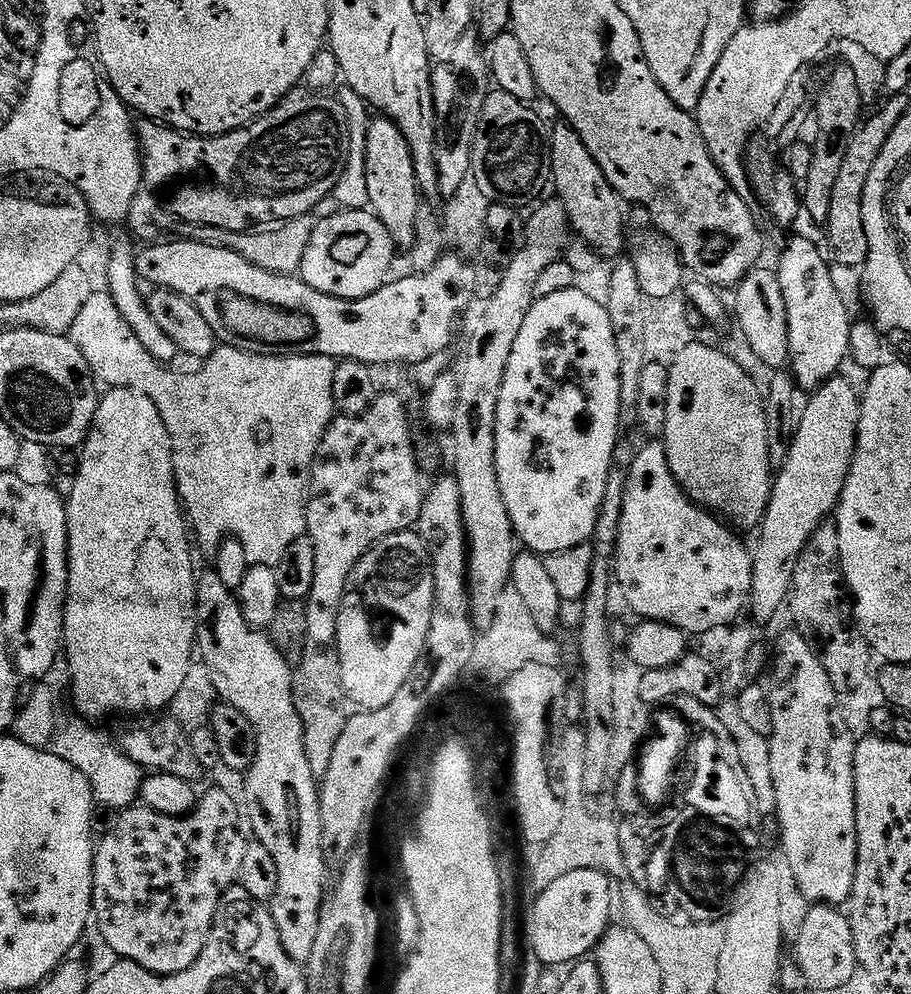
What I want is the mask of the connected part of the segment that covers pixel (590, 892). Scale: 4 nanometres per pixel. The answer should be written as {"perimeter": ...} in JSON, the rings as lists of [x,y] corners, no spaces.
{"perimeter":[[[589,868],[573,870],[571,874],[562,874],[562,878],[550,882],[550,886],[539,889],[537,896],[540,897],[533,902],[532,909],[528,912],[528,920],[526,916],[522,928],[526,933],[527,947],[537,954],[544,966],[568,966],[577,960],[585,959],[599,945],[600,939],[613,923],[614,881],[604,872]]]}

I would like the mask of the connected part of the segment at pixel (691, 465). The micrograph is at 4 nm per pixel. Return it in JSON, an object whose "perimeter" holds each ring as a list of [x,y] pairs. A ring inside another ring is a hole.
{"perimeter":[[[688,342],[684,349],[673,357],[668,373],[670,374],[670,394],[668,395],[668,405],[666,406],[666,426],[662,443],[666,450],[666,458],[674,478],[680,483],[680,489],[701,508],[723,518],[733,529],[740,528],[759,529],[764,521],[764,515],[768,509],[768,503],[772,497],[772,482],[774,479],[774,458],[766,446],[766,414],[764,413],[764,396],[762,388],[752,381],[752,376],[736,360],[731,360],[724,352],[719,352],[716,348],[711,348],[708,344],[694,344]]]}

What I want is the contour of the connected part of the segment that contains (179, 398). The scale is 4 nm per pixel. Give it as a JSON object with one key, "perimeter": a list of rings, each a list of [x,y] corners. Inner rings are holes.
{"perimeter":[[[104,290],[93,291],[86,306],[82,306],[78,318],[74,318],[70,338],[78,346],[78,350],[82,350],[82,358],[86,358],[92,375],[101,385],[108,388],[133,388],[146,394],[154,402],[154,406],[158,406],[158,414],[162,414],[162,422],[166,422],[166,430],[170,434],[172,443],[176,491],[180,493],[180,502],[186,513],[187,523],[194,533],[195,543],[199,547],[201,544],[204,548],[216,550],[224,540],[232,537],[240,540],[249,565],[257,564],[276,569],[282,562],[283,554],[295,539],[305,535],[308,526],[306,522],[308,483],[312,480],[314,458],[318,454],[318,446],[326,434],[326,430],[332,425],[333,419],[337,415],[334,402],[334,370],[337,361],[333,360],[331,356],[278,356],[258,352],[242,352],[235,348],[220,346],[201,363],[204,365],[197,372],[171,372],[173,370],[171,367],[158,363],[150,354],[150,350],[146,350],[146,346],[142,346],[142,342],[138,342],[138,338],[134,338],[134,330],[130,330],[130,326],[126,326],[126,318],[122,318],[122,314],[118,314],[118,306],[114,306],[114,298]],[[199,488],[216,488],[216,492],[196,492]]]}

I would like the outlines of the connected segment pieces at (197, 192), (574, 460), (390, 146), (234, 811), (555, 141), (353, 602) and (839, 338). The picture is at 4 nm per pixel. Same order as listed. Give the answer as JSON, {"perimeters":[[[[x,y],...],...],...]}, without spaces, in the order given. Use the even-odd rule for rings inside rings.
{"perimeters":[[[[292,89],[281,93],[277,97],[278,100],[273,100],[272,104],[269,104],[262,112],[257,112],[255,116],[249,117],[244,123],[227,128],[219,134],[199,132],[192,128],[181,128],[180,125],[176,124],[173,126],[170,126],[169,123],[157,124],[157,121],[153,120],[152,113],[141,111],[139,113],[141,120],[135,125],[135,130],[136,139],[140,141],[140,167],[143,187],[149,188],[164,203],[161,205],[171,212],[177,221],[185,224],[207,224],[231,232],[245,232],[253,226],[272,226],[277,222],[307,217],[309,215],[307,212],[314,211],[327,196],[329,198],[333,195],[344,164],[347,162],[350,134],[348,133],[348,115],[335,95],[325,94],[323,91],[300,91]]],[[[576,287],[570,290],[558,290],[558,294],[550,294],[550,298],[536,300],[526,314],[526,322],[522,322],[522,330],[514,342],[514,350],[510,350],[510,362],[506,366],[506,378],[502,378],[502,394],[498,394],[496,415],[498,486],[502,490],[502,498],[510,514],[512,530],[516,533],[517,541],[527,551],[535,552],[541,557],[553,556],[556,552],[565,552],[574,546],[591,541],[598,522],[602,498],[606,498],[606,478],[609,477],[611,456],[614,454],[618,438],[619,386],[618,348],[615,345],[614,327],[611,325],[605,305],[587,294],[582,294]]],[[[387,118],[378,119],[380,120],[373,119],[369,123],[366,138],[365,174],[369,191],[367,207],[382,222],[382,226],[386,226],[395,247],[410,250],[414,246],[414,230],[422,207],[422,193],[414,174],[412,151],[396,124]]],[[[212,788],[208,793],[201,795],[196,801],[195,812],[189,812],[187,816],[167,816],[158,814],[154,810],[143,806],[133,806],[125,808],[115,818],[116,825],[105,834],[99,837],[98,843],[94,848],[94,866],[92,867],[92,914],[94,917],[94,928],[100,931],[102,939],[108,943],[108,948],[122,960],[129,960],[146,970],[150,970],[159,976],[173,976],[179,972],[186,971],[202,954],[202,950],[208,945],[208,939],[214,926],[216,911],[220,905],[221,898],[227,888],[232,887],[240,878],[242,870],[242,858],[246,855],[246,846],[249,841],[244,837],[244,832],[240,829],[242,824],[242,804],[239,799],[235,800],[224,788]]],[[[564,122],[551,129],[550,151],[555,195],[564,205],[571,231],[601,257],[619,257],[625,251],[626,208],[619,194],[610,186],[606,174],[602,174],[602,166],[598,166],[594,154],[586,150],[586,142],[582,142],[579,134]]],[[[415,530],[395,532],[386,538],[382,538],[378,543],[373,544],[372,549],[360,559],[356,571],[352,573],[348,592],[344,595],[344,601],[340,607],[340,613],[338,614],[338,654],[342,662],[342,686],[344,687],[345,697],[347,697],[357,709],[382,710],[382,706],[387,706],[392,699],[398,695],[398,690],[402,690],[402,685],[406,682],[406,678],[410,678],[410,674],[414,670],[418,658],[424,653],[426,634],[430,634],[430,614],[432,613],[433,606],[434,574],[432,573],[432,563],[428,557],[428,551],[422,542],[422,538]]],[[[798,236],[784,248],[776,265],[779,285],[788,310],[790,330],[789,369],[797,387],[813,392],[833,379],[850,350],[852,317],[834,282],[819,248],[808,238]]]]}

